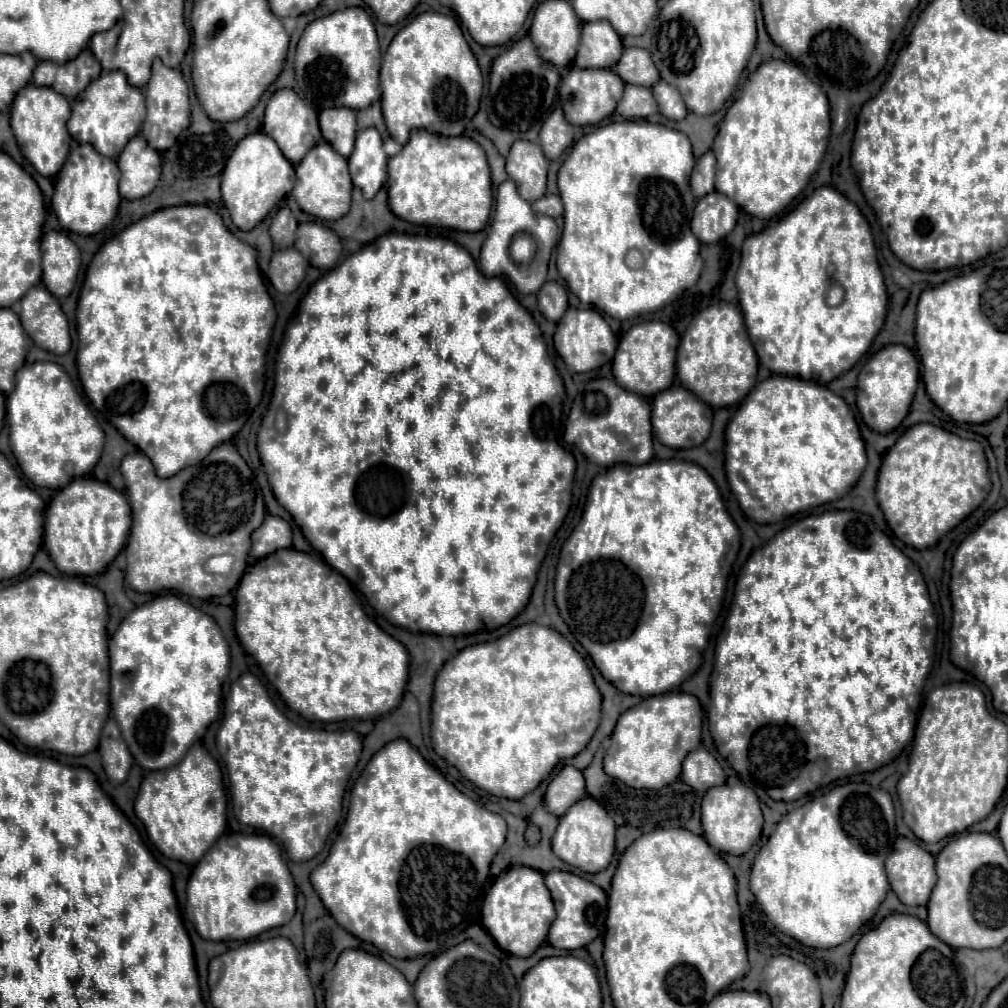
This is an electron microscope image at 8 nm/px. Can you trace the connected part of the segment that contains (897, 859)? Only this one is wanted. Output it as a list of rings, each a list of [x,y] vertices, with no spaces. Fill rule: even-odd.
[[[899,837],[885,861],[889,885],[905,905],[925,905],[935,887],[935,859],[915,841]]]

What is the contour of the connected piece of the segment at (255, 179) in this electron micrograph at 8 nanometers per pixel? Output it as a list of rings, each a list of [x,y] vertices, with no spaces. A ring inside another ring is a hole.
[[[261,131],[245,135],[237,143],[221,174],[222,202],[231,213],[231,221],[243,231],[253,229],[289,194],[293,188],[293,179],[293,165],[283,157],[283,153],[279,153],[279,147],[275,145],[275,141],[271,141],[271,137]]]

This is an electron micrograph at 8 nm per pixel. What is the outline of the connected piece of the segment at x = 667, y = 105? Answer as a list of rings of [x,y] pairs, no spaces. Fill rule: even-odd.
[[[657,81],[651,89],[653,89],[653,97],[659,105],[661,115],[673,121],[681,121],[687,115],[687,107],[681,99],[681,93],[673,85],[667,85],[665,81]]]

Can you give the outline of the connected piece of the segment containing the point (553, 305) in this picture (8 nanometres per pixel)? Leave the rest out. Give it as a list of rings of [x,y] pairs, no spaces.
[[[547,281],[537,293],[537,307],[549,321],[559,321],[567,311],[567,291],[557,281]]]

